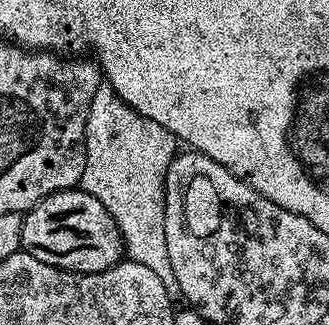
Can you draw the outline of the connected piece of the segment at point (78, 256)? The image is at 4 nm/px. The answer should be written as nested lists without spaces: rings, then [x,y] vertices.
[[[79,186],[44,196],[23,213],[20,247],[38,258],[38,262],[46,262],[50,266],[58,266],[71,272],[101,272],[119,264],[125,255],[124,240],[120,237],[114,218],[110,218],[110,210],[106,210],[106,206],[102,206],[102,202],[94,198],[94,194],[86,194]]]

